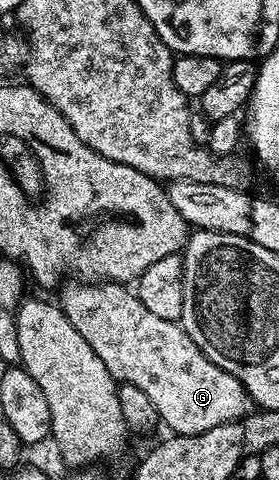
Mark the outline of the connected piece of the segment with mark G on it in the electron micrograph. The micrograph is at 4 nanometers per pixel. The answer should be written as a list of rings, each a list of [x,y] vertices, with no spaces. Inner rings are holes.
[[[106,281],[105,283],[74,283],[78,285],[69,285],[69,283],[61,286],[62,301],[60,300],[60,308],[64,311],[64,315],[68,315],[68,323],[72,323],[72,327],[76,327],[76,331],[80,331],[80,336],[88,343],[88,347],[92,347],[92,351],[96,351],[96,355],[100,355],[100,363],[104,363],[104,367],[108,367],[108,371],[113,375],[115,381],[125,383],[132,387],[140,387],[140,391],[144,391],[144,395],[148,395],[148,399],[152,399],[152,407],[156,407],[159,422],[163,426],[170,428],[171,434],[183,437],[184,435],[200,435],[204,431],[212,431],[212,427],[220,427],[220,423],[228,423],[235,421],[241,417],[245,417],[251,412],[252,402],[248,391],[240,383],[240,379],[236,379],[232,375],[228,375],[228,371],[224,371],[220,367],[216,367],[216,363],[212,363],[212,359],[208,359],[204,355],[204,351],[200,351],[200,347],[196,347],[196,343],[192,343],[190,336],[185,333],[181,324],[177,321],[169,321],[168,319],[159,319],[152,311],[148,311],[148,307],[144,307],[144,303],[140,303],[137,292],[130,293],[125,284],[117,281]]]

